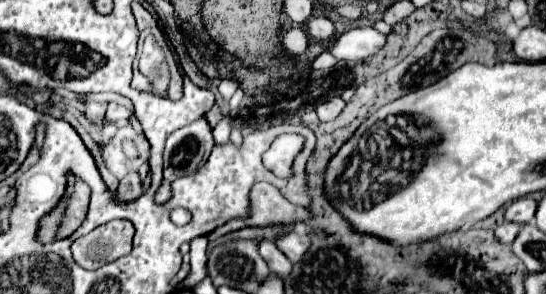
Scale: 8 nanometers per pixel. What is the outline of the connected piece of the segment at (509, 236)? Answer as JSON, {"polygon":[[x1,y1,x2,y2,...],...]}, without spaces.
{"polygon":[[504,222,502,226,498,226,496,228,496,236,498,236,498,240,502,240,502,242,512,242,516,236,518,236,518,232,524,228,526,224,518,224,518,222]]}

